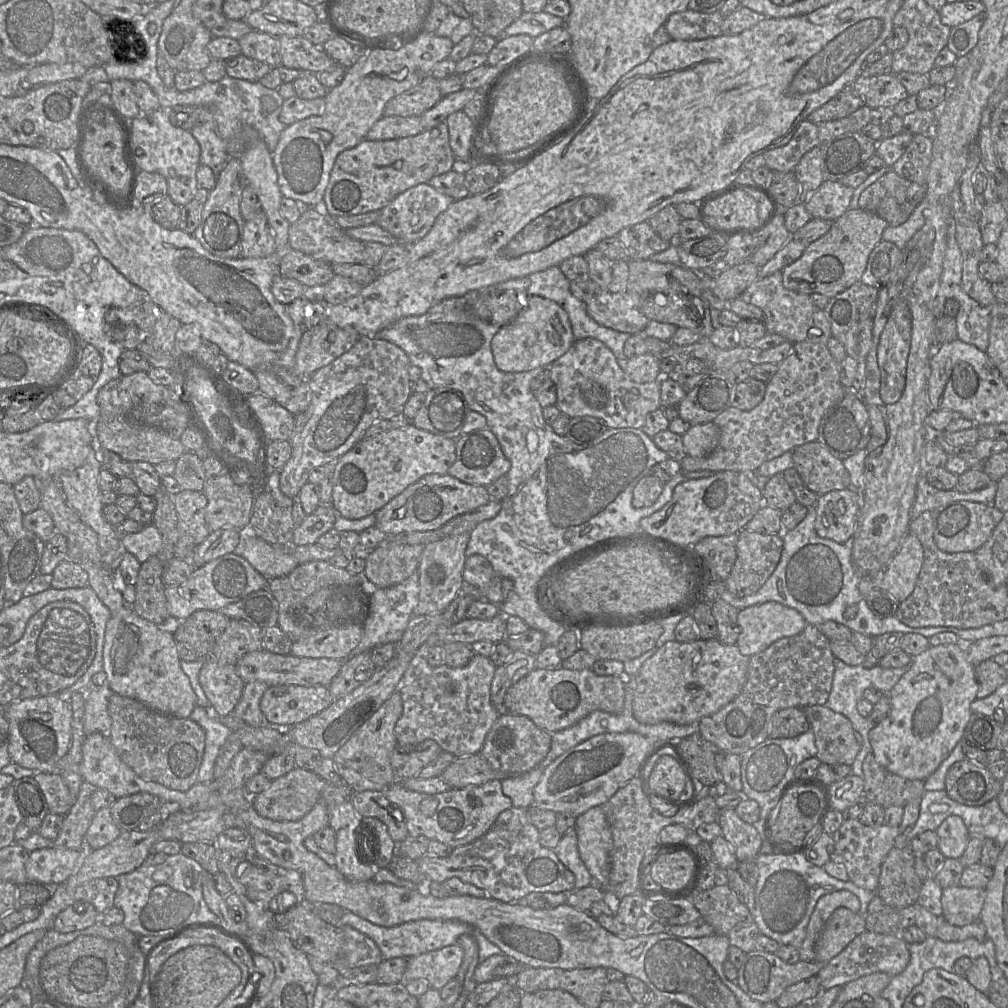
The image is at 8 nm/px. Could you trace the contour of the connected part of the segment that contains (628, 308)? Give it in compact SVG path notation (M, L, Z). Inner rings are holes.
M613 261L612 281L606 289L585 296L588 315L598 324L631 335L643 332L649 319L635 306L628 284L628 261Z

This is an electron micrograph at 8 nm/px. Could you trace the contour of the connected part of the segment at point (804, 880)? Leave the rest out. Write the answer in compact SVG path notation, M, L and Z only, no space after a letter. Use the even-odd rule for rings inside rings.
M775 853L759 854L755 859L758 870L752 919L760 933L772 938L778 944L799 948L805 939L806 928L818 900L835 891L848 890L860 901L859 915L865 917L869 903L876 892L860 888L851 881L841 881L830 876L823 867L809 862L804 853L782 855Z

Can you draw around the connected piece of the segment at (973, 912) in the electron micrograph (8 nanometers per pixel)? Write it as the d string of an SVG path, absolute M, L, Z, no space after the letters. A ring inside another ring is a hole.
M961 885L943 888L942 918L954 926L966 926L980 920L986 889Z

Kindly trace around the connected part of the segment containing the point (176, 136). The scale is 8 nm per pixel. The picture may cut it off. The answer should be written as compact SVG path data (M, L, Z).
M162 108L132 119L131 131L131 146L139 169L162 175L167 180L168 196L178 205L184 206L195 199L199 189L196 172L201 161L200 146L194 136L173 126Z

